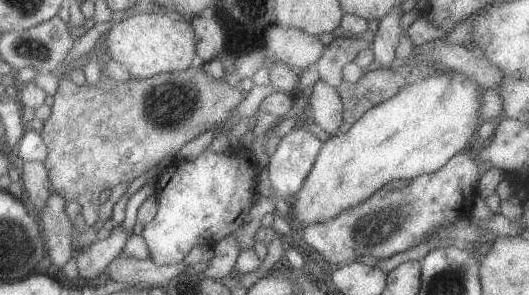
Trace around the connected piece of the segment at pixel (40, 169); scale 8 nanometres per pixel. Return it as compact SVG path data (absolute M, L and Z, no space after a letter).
M45 162L25 163L24 168L24 189L25 195L36 204L36 208L44 209L48 205L48 201L55 194L52 184L49 182L50 167Z

